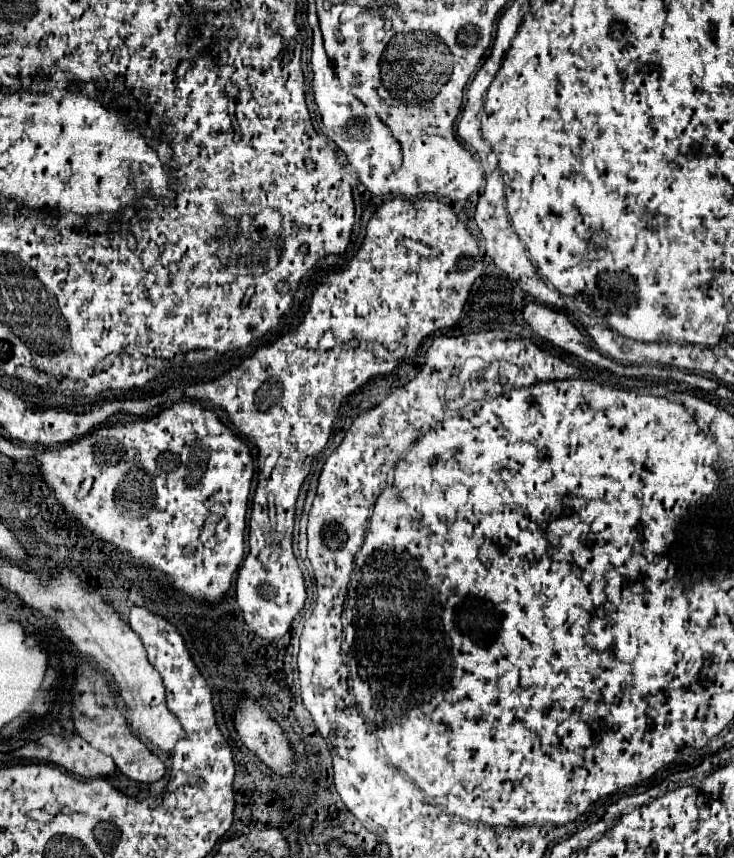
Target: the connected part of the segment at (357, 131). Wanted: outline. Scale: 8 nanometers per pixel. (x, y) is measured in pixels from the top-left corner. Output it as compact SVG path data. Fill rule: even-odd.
M314 12L310 14L310 26L314 30L314 42L312 42L312 70L314 70L314 98L326 128L326 134L330 140L334 140L340 150L346 154L348 164L358 174L358 180L372 192L372 194L388 194L386 178L392 170L396 170L402 162L402 150L398 140L392 136L392 132L382 124L380 118L368 118L364 112L364 106L346 90L338 86L338 78L334 74L334 68L326 56L322 34L318 28L318 18L314 18Z

